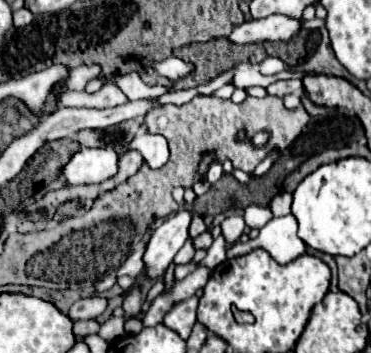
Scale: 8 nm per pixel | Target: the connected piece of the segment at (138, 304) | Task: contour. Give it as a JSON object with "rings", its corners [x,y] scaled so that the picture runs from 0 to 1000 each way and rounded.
{"rings":[[[375,785],[375,790],[364,796],[358,819],[348,824],[342,847],[332,853],[332,875],[337,875],[337,892],[342,892],[342,898],[375,887],[380,870],[385,870],[385,847],[380,847],[380,802],[385,802],[385,785]]]}

